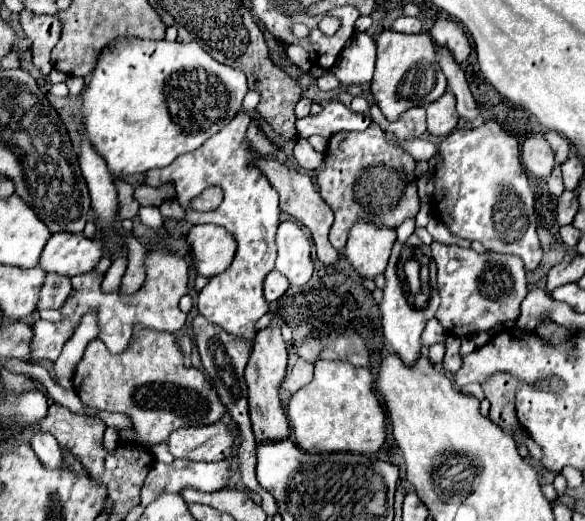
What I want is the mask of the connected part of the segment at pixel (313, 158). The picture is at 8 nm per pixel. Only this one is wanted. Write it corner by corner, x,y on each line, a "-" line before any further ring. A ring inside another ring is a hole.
299,138
293,150
297,164
305,170
316,170
325,159
325,154
315,151
305,138

